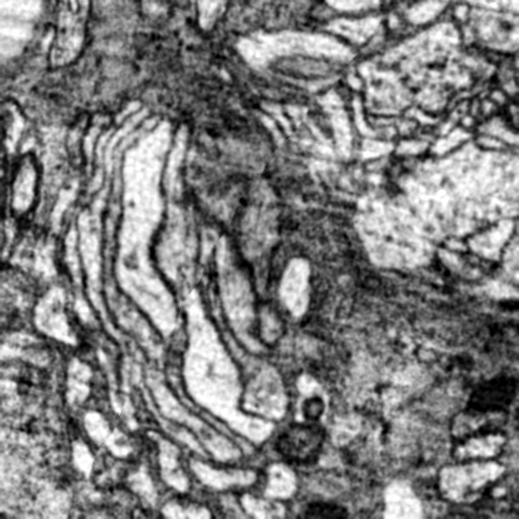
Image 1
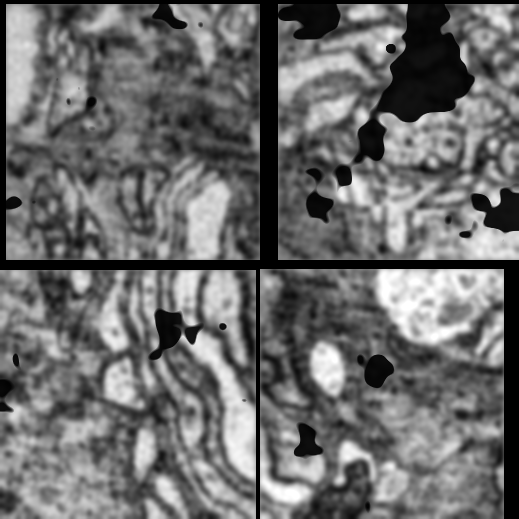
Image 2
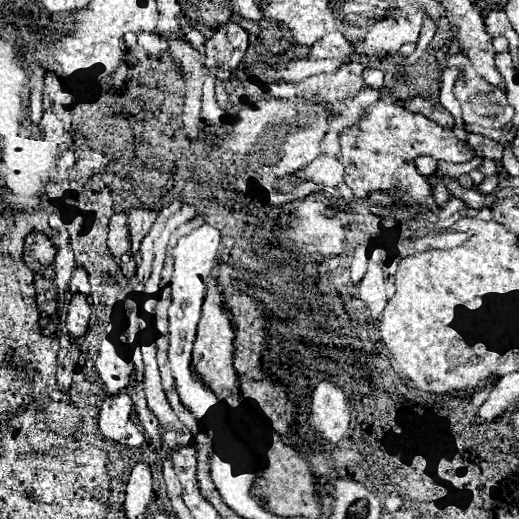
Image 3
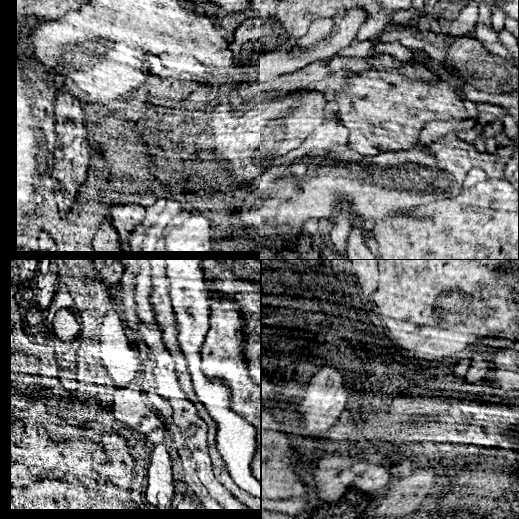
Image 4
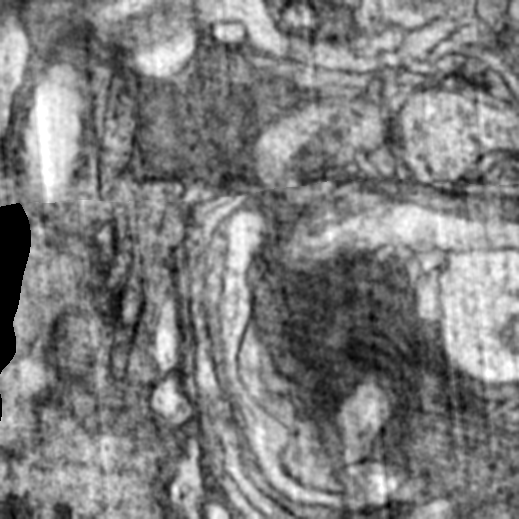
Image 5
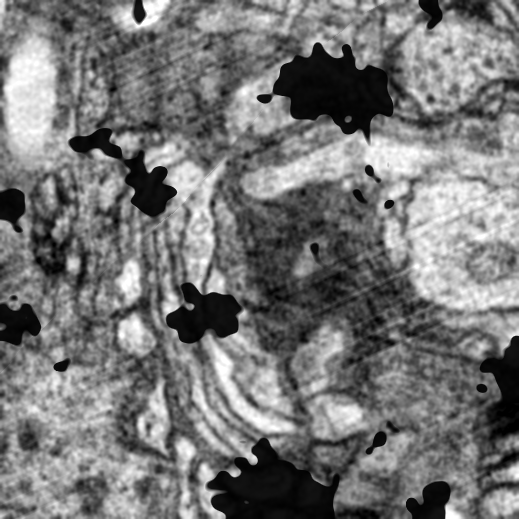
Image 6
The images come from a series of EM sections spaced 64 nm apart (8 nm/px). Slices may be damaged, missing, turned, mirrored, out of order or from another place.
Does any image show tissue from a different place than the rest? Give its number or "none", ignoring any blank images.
none

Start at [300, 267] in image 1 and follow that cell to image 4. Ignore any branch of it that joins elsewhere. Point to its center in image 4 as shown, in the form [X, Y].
[323, 404]

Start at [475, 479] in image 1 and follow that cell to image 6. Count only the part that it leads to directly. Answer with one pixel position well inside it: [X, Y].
[504, 506]

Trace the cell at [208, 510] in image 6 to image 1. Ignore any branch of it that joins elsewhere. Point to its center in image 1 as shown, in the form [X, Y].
[171, 473]

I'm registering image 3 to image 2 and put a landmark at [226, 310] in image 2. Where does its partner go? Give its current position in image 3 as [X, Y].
[225, 343]

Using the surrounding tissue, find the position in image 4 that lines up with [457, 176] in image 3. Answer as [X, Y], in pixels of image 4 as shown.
[469, 140]

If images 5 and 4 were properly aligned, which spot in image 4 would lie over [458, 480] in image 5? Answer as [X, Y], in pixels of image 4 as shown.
[430, 453]

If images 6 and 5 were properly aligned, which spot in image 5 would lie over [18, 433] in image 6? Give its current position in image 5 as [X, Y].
[51, 503]

